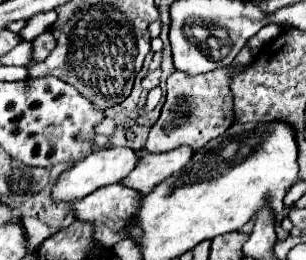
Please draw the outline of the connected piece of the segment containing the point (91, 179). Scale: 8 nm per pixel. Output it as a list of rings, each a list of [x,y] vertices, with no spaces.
[[[104,148],[104,150],[88,154],[78,164],[74,164],[70,170],[66,170],[58,176],[56,184],[52,186],[52,200],[54,202],[74,202],[74,200],[84,198],[102,186],[110,186],[110,184],[120,182],[124,176],[128,176],[128,172],[134,168],[134,164],[138,162],[138,158],[142,154],[144,152],[134,152],[130,148]]]

